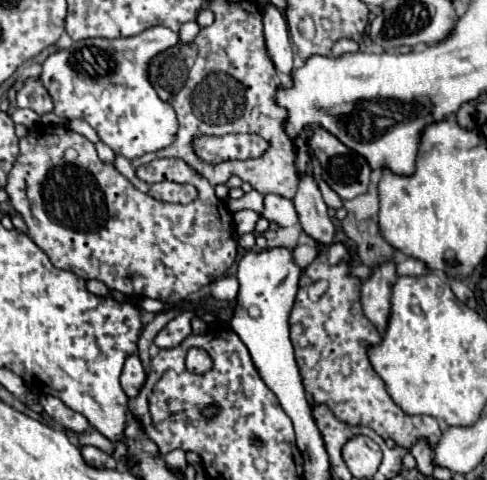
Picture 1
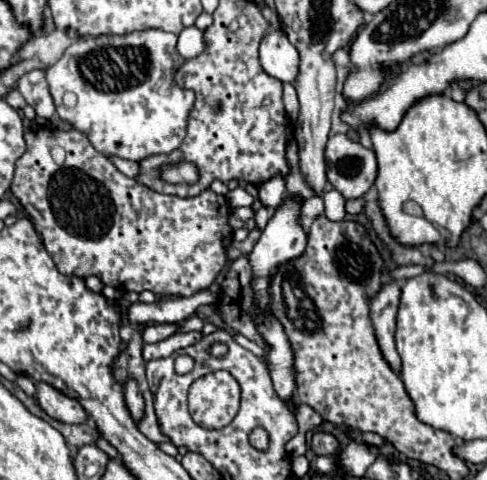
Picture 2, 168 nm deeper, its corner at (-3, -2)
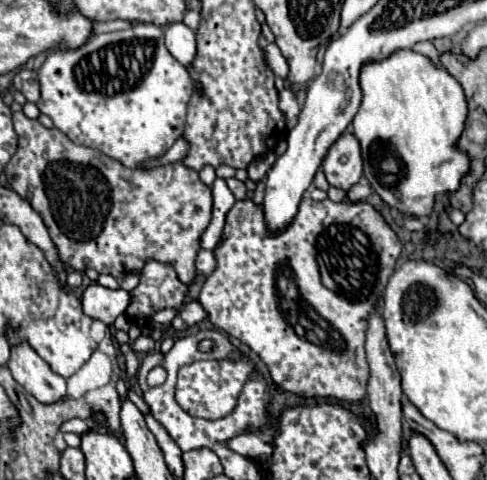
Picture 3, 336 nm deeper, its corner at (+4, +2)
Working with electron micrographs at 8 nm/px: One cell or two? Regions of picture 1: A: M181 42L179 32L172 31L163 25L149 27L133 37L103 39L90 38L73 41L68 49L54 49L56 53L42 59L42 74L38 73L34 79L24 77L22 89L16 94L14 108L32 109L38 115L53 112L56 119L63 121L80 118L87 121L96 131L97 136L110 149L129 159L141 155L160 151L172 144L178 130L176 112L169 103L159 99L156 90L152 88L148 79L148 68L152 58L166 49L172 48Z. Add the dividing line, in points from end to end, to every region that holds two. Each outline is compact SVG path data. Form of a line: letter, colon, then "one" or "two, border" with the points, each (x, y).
A: two, border (37, 76), (51, 98), (53, 111)

